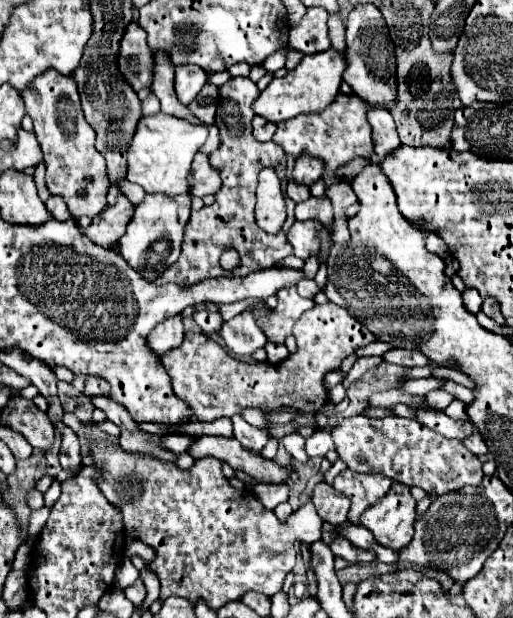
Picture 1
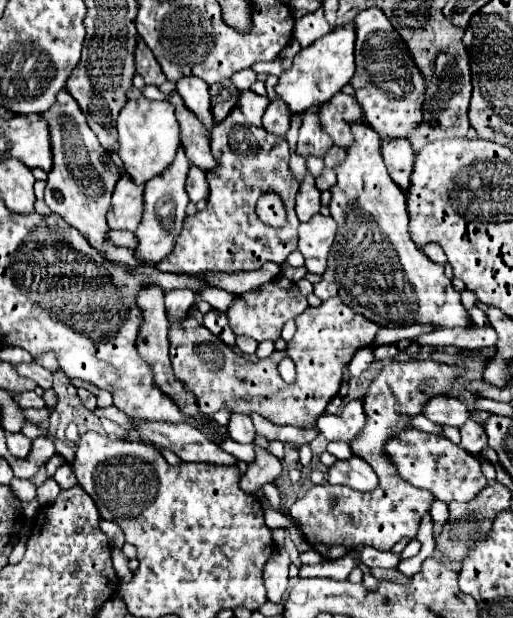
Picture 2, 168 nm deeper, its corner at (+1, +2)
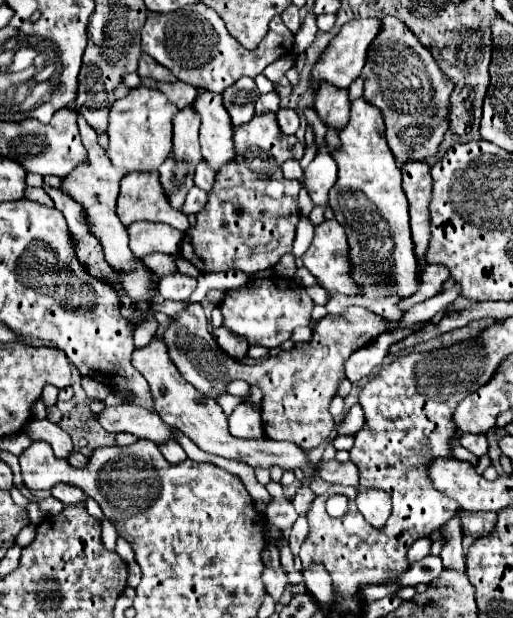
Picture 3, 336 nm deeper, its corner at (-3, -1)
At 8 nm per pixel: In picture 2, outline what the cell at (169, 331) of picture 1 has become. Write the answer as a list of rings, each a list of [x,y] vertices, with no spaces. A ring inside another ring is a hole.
[[[173,288],[165,292],[165,306],[167,306],[167,318],[169,322],[181,322],[187,314],[191,304],[195,302],[193,290],[189,288]]]

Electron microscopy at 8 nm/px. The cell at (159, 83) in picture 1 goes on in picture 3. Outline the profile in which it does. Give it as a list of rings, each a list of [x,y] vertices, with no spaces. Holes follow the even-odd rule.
[[[201,159],[201,163],[197,163],[195,169],[195,185],[201,187],[203,191],[211,191],[213,179],[215,179],[215,171],[209,167],[209,163],[205,163],[205,159]]]

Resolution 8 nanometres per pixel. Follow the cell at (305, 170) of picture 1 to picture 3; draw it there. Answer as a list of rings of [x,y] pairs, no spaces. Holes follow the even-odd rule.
[[[323,83],[315,91],[315,111],[319,119],[327,125],[333,127],[335,131],[341,131],[349,119],[349,99],[347,99],[347,89],[337,89],[329,83]]]

